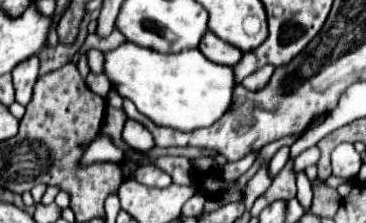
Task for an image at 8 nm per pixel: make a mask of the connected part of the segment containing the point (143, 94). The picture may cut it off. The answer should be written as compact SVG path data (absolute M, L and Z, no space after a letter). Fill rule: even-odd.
M131 42L105 52L105 74L109 76L111 86L123 98L129 98L141 114L151 118L155 124L181 132L215 124L229 110L233 90L237 86L233 68L207 60L199 50L169 56Z

